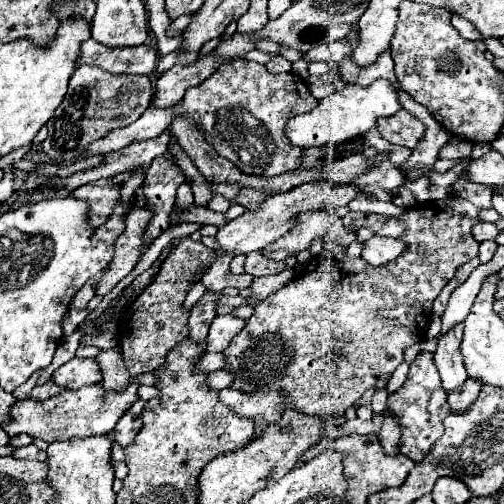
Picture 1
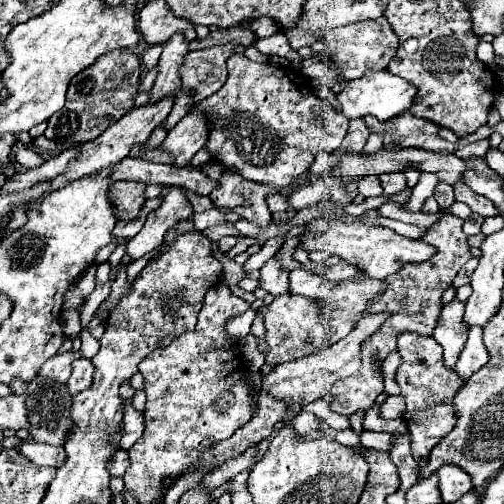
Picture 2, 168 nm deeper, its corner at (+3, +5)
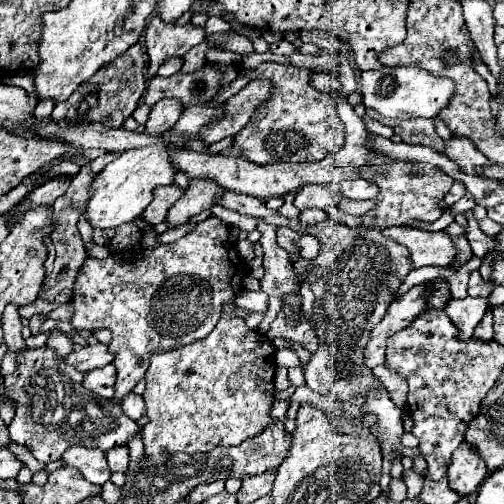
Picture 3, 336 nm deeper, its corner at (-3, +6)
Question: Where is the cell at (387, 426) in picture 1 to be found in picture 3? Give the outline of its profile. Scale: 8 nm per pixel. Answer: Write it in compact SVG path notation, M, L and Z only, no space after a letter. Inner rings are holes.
M414 470L404 472L404 484L408 486L408 498L416 498L422 490L422 476L416 474Z

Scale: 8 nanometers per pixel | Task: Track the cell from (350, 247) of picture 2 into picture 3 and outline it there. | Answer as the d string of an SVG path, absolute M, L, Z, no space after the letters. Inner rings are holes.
M386 228L388 238L404 244L412 254L412 266L450 266L456 258L456 246L446 232L426 232L418 228Z

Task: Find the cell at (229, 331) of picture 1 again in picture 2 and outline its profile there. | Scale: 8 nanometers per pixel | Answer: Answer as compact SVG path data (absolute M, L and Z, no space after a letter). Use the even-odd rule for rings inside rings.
M248 309L242 315L234 315L234 319L226 321L226 335L230 335L230 339L234 339L234 341L246 337L250 333L254 317L256 317L254 309Z

